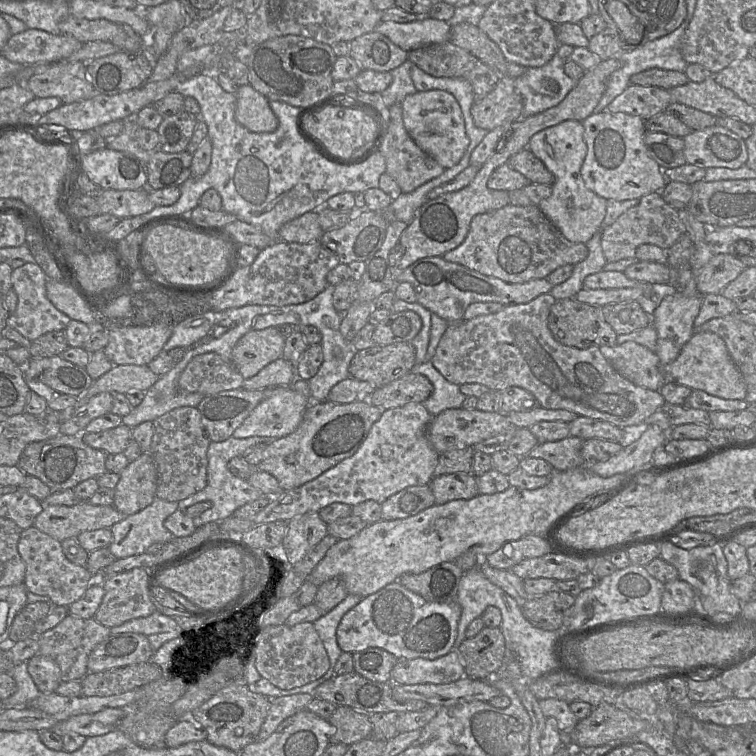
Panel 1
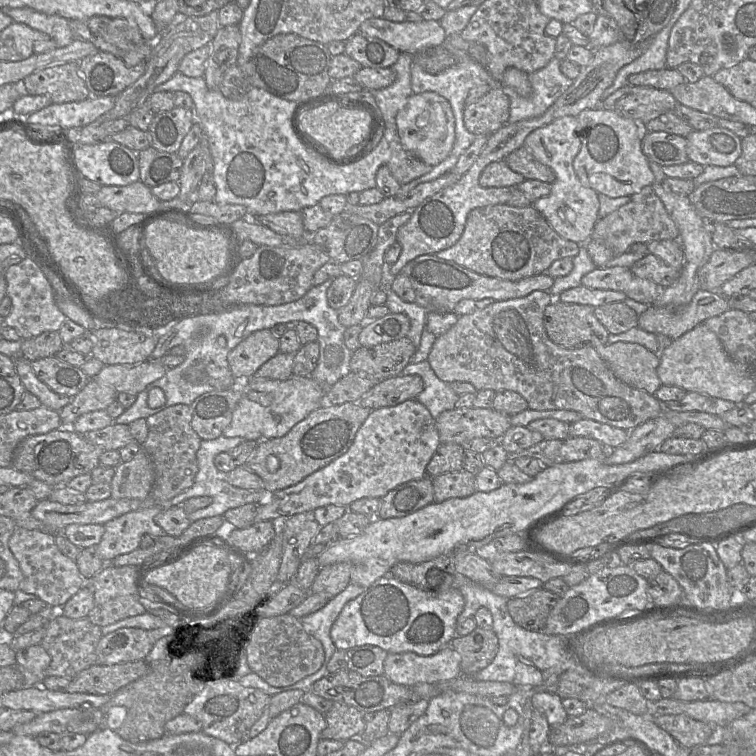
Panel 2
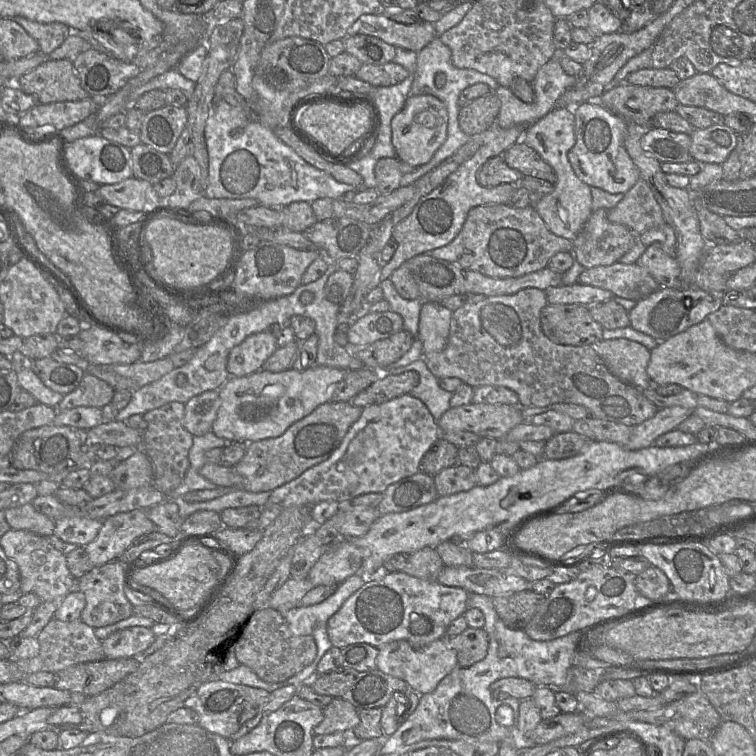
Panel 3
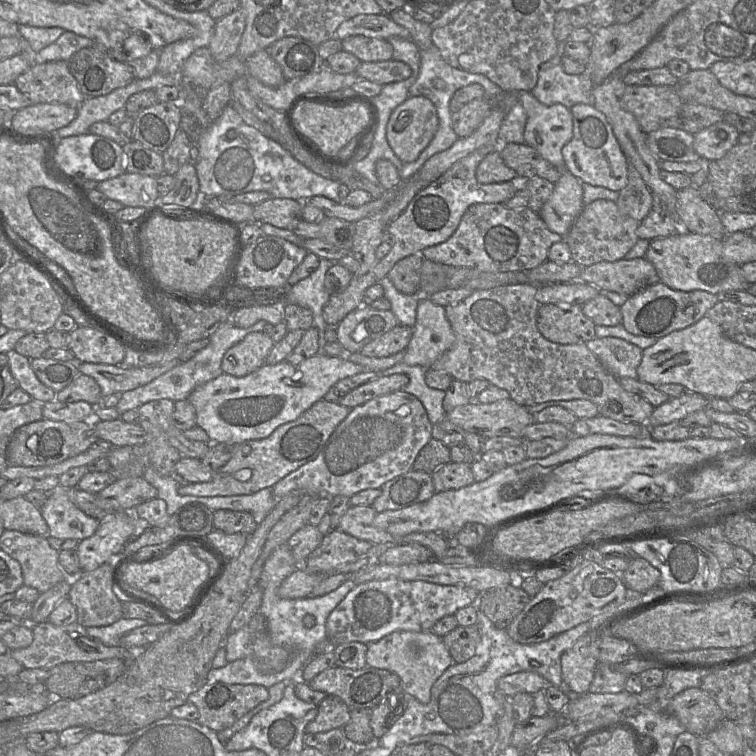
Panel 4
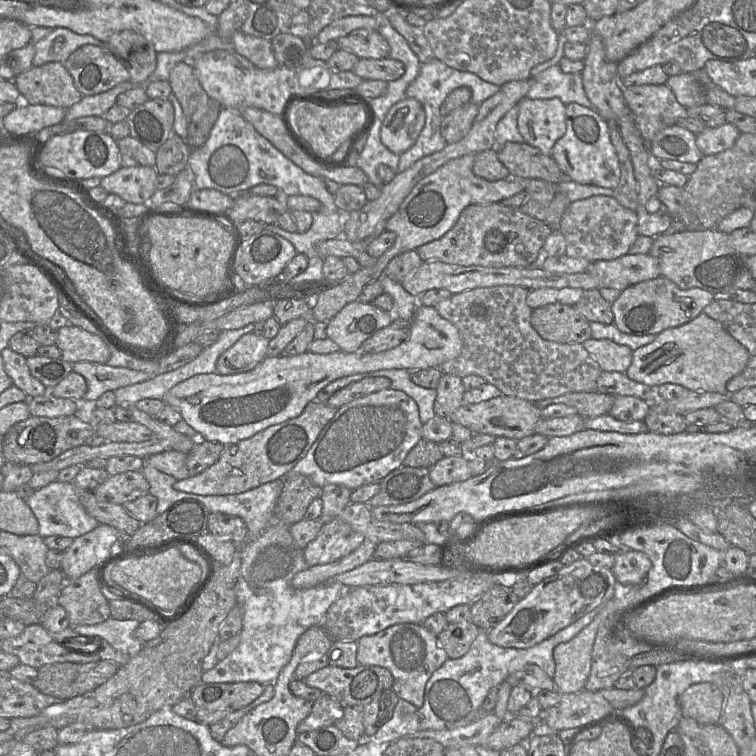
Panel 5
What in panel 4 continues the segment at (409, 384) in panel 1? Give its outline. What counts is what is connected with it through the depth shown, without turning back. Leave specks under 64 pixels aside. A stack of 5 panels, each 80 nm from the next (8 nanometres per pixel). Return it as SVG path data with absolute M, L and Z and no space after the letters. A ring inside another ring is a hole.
M394 374L371 380L353 389L338 400L340 405L350 409L374 398L400 391L409 382L405 374Z

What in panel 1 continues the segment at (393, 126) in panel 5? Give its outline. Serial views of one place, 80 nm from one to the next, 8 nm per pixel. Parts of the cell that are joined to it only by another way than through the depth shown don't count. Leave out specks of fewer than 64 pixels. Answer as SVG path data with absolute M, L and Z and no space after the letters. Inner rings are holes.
M444 90L417 91L401 103L404 126L415 143L445 169L460 162L469 138L462 110L456 98Z

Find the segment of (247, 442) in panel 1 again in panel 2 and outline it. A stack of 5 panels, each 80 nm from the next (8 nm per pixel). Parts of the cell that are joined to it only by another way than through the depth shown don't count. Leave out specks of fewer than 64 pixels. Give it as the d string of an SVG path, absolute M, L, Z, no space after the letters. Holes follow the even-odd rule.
M221 435L220 437L213 440L202 440L200 447L197 451L198 472L196 474L193 485L190 488L178 494L177 496L175 496L174 498L170 499L169 501L161 501L154 506L166 507L167 509L172 506L182 506L182 503L185 500L192 497L211 497L212 503L209 506L188 514L188 517L193 522L202 518L212 516L223 516L227 510L242 506L244 504L262 503L268 497L268 494L264 491L264 489L247 490L235 487L229 484L227 481L218 477L219 470L215 467L214 464L214 459L219 453L229 452L234 447L245 441L246 440L242 437L226 437L224 435Z

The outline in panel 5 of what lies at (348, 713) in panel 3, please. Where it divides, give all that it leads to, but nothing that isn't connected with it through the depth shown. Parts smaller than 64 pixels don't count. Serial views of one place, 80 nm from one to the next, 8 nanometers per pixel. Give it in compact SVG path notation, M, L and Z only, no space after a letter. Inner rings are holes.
M323 693L313 702L311 713L297 726L297 734L334 725L343 717L344 706L333 696Z

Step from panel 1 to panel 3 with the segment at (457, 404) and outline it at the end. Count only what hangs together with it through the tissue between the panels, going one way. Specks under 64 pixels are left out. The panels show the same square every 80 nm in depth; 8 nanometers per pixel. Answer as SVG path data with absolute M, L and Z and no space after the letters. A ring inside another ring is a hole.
M421 358L421 359L419 359L415 362L412 362L406 366L402 366L402 367L399 367L396 369L375 370L375 371L382 372L382 373L380 373L381 374L380 377L382 377L384 375L398 375L398 374L402 374L402 373L410 372L410 371L417 372L419 375L419 383L417 384L417 386L414 389L411 390L409 395L421 400L427 406L427 408L429 409L430 413L432 414L432 416L436 422L438 422L439 419L441 418L441 416L448 409L450 409L450 399L451 399L453 393L446 391L439 386L438 378L430 372L424 358Z

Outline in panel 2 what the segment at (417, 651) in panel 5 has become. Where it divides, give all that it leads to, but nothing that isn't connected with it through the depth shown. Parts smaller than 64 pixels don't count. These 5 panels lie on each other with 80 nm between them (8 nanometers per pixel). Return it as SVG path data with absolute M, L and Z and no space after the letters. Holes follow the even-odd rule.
M450 646L430 656L413 652L388 653L384 661L384 675L406 687L417 683L445 683L456 679L461 673L460 658Z

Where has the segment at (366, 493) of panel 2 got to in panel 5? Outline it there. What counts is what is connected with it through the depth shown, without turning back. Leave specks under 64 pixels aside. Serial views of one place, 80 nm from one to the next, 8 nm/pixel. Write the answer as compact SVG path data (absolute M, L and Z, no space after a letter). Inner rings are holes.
M387 388L355 399L337 408L334 417L325 425L307 455L292 469L310 478L319 487L343 485L350 490L379 483L391 471L403 465L409 451L422 439L423 424L416 402L403 391Z

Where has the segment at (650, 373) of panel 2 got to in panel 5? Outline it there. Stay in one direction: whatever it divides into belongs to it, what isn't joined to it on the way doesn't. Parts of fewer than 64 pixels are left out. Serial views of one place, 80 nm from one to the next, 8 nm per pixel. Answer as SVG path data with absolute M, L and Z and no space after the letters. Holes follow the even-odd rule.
M593 338L584 341L582 345L603 371L625 373L631 365L633 350L626 345L609 339Z

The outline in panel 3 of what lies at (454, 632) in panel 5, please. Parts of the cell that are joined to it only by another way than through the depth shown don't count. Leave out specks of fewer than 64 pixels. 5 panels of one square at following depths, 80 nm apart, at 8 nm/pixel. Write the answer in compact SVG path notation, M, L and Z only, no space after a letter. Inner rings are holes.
M468 627L457 636L447 637L447 645L455 651L458 666L467 668L486 657L489 637L483 628Z

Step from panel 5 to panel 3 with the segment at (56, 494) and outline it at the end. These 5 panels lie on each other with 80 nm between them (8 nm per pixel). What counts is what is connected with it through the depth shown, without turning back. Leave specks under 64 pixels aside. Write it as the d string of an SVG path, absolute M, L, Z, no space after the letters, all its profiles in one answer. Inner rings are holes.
M87 517L61 518L55 521L54 535L65 542L86 546L97 537L102 523L103 520Z

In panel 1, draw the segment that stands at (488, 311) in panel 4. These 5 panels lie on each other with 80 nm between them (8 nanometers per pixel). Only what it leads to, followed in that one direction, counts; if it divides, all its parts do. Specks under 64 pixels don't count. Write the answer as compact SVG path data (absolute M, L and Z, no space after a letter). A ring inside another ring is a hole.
M551 293L541 294L532 301L524 304L507 305L492 314L477 316L472 319L462 320L458 323L449 323L448 328L441 337L435 354L430 360L434 367L449 382L461 385L465 383L479 383L487 386L490 390L503 391L508 387L516 386L523 388L534 395L541 408L545 409L564 409L576 413L578 416L590 417L597 420L609 422L627 433L635 433L645 425L646 419L652 415L657 409L662 407L666 402L659 391L652 391L643 387L634 385L624 377L622 377L609 363L609 361L601 354L599 347L591 346L585 349L566 346L558 342L552 335L548 327L548 316L552 305L556 302Z

